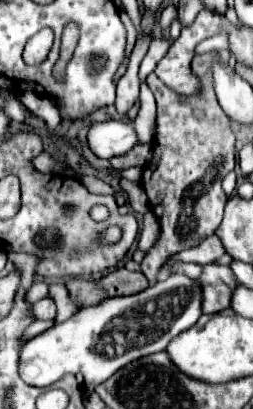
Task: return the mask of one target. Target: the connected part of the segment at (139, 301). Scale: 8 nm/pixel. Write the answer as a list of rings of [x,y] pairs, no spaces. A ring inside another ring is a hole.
[[[172,274],[134,296],[108,298],[96,306],[82,308],[66,322],[54,324],[50,330],[24,344],[18,374],[26,384],[46,388],[66,374],[76,376],[80,372],[86,388],[92,390],[128,362],[166,350],[170,340],[194,326],[202,316],[200,302],[202,294],[198,282],[184,274]]]

